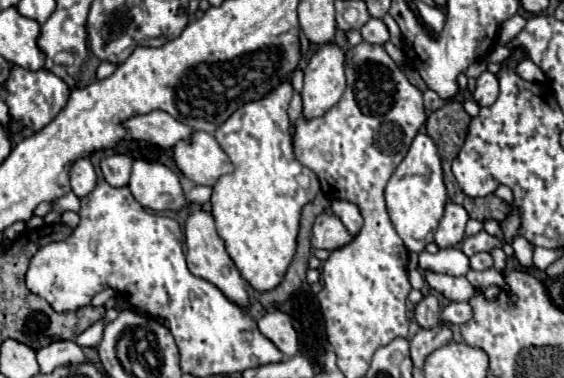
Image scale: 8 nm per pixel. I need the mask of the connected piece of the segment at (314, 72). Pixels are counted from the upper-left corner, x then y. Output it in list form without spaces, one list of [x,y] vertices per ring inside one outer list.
[[[324,43],[304,69],[304,117],[320,117],[336,105],[346,89],[346,51],[336,43]]]

